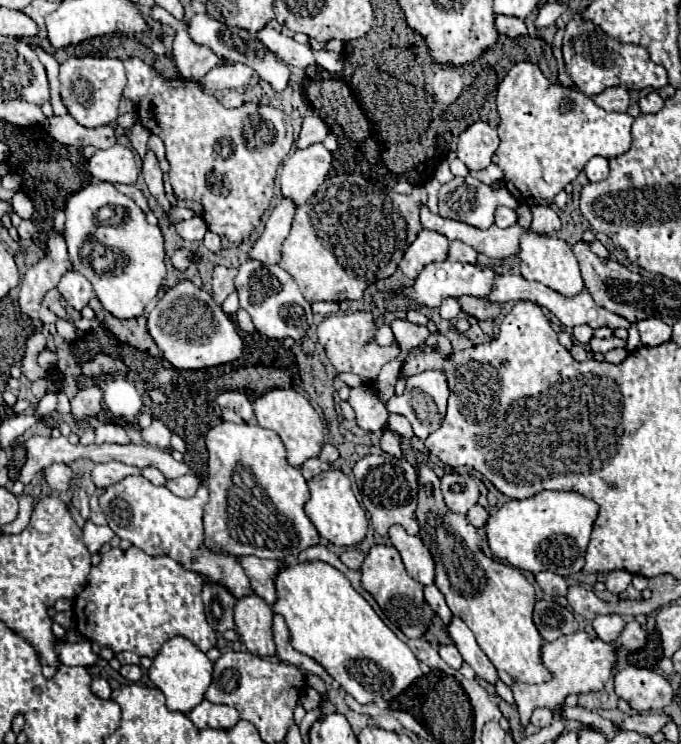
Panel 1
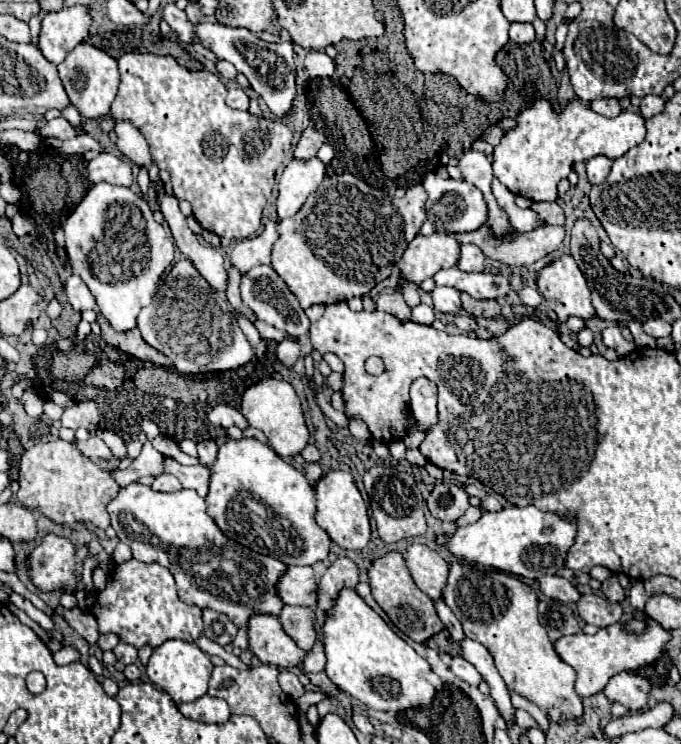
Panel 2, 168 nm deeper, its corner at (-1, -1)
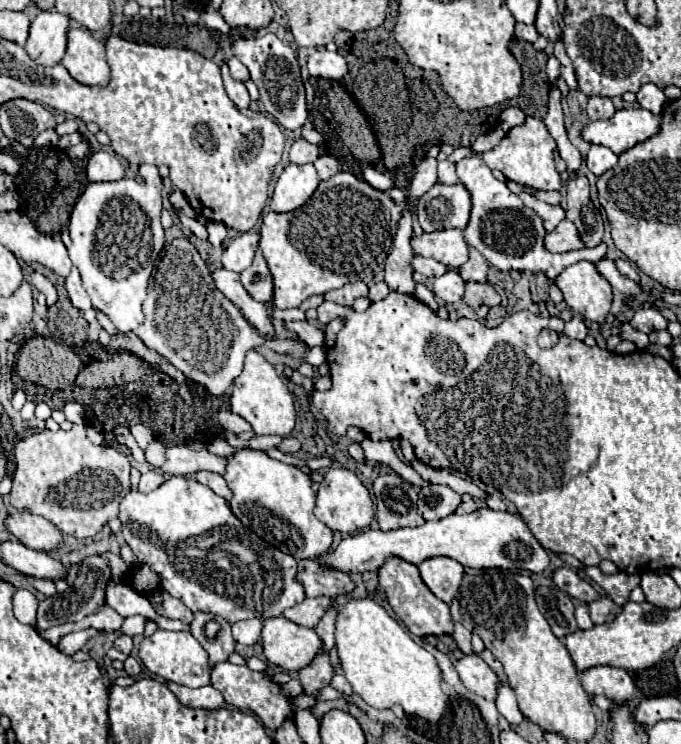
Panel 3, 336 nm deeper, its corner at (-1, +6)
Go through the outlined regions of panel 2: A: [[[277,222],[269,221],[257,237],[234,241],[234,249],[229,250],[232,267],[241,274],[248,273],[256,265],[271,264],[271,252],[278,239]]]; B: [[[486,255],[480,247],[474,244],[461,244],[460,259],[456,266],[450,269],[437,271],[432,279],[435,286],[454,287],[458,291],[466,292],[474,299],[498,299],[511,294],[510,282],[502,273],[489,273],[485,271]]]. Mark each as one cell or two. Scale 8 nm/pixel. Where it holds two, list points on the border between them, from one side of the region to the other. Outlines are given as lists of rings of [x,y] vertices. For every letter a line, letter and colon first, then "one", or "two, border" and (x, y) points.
A: one
B: two, border (454, 266), (466, 272), (485, 271)

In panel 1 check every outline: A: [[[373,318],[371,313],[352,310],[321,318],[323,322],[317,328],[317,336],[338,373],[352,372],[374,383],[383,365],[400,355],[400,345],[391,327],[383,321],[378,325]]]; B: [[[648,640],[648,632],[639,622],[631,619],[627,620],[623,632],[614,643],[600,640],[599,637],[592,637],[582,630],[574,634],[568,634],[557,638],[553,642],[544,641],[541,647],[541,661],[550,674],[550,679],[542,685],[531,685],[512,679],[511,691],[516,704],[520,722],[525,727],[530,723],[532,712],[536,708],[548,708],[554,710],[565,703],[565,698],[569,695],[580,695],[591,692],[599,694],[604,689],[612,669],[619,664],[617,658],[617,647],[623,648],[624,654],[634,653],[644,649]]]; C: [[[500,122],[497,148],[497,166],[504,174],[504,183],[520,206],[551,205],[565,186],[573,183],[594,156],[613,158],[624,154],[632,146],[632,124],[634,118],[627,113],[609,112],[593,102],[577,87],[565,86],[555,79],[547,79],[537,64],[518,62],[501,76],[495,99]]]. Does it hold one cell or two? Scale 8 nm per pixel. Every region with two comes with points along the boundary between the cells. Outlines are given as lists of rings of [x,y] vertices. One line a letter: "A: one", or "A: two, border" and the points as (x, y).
A: two, border (377, 324), (373, 337), (375, 341), (383, 346), (397, 345)
B: one
C: one

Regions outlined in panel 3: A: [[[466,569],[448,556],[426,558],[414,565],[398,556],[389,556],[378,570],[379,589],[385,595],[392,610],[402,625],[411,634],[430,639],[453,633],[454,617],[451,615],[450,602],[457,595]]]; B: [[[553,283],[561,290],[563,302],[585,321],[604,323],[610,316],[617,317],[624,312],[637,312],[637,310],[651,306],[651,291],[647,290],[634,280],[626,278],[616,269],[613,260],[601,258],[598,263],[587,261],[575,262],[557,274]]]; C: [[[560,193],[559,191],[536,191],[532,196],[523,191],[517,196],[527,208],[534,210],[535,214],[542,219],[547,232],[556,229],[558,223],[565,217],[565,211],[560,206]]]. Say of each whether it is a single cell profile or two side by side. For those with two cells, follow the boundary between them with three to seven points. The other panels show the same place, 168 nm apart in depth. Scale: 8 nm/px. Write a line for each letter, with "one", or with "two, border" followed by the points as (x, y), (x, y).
A: two, border (417, 565), (419, 576), (428, 590), (435, 597), (449, 605)
B: two, border (595, 263), (595, 269), (607, 281), (611, 289), (612, 298), (608, 311), (610, 315)
C: two, border (533, 196), (552, 205), (559, 205)

